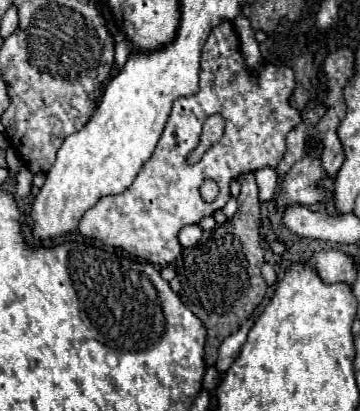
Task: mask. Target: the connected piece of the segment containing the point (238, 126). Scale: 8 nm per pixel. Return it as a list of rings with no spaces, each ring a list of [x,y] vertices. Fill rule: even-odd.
[[[222,21],[214,27],[202,49],[198,95],[174,101],[164,133],[134,183],[124,193],[102,197],[84,213],[78,231],[88,239],[122,249],[148,263],[162,267],[172,263],[182,253],[178,233],[184,225],[194,225],[202,217],[222,209],[232,197],[230,183],[240,175],[262,167],[274,169],[280,163],[286,147],[286,135],[300,123],[300,113],[290,107],[294,87],[294,71],[286,65],[278,67],[266,63],[258,67],[256,75],[252,75],[240,51],[234,25],[230,21]],[[214,113],[220,113],[226,119],[222,139],[212,145],[198,163],[186,163],[188,155],[200,141],[204,121]],[[206,179],[216,181],[220,187],[218,197],[210,203],[206,203],[200,195],[200,185]]]

